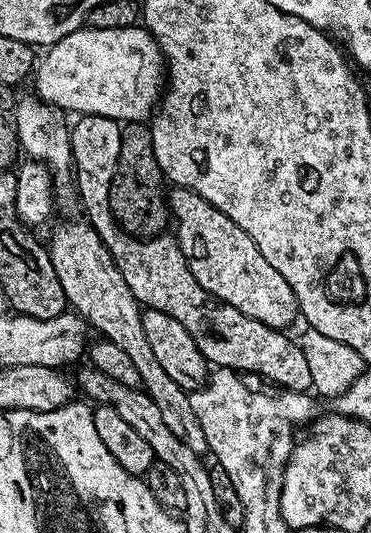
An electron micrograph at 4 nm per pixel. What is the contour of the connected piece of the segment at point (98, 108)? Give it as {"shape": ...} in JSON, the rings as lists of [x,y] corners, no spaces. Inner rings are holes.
{"shape":[[[135,25],[124,29],[96,29],[83,27],[70,33],[63,40],[47,48],[43,61],[37,64],[37,96],[46,103],[57,105],[62,110],[76,115],[98,115],[119,123],[145,122],[155,110],[165,82],[165,59],[158,42],[147,29]]]}

